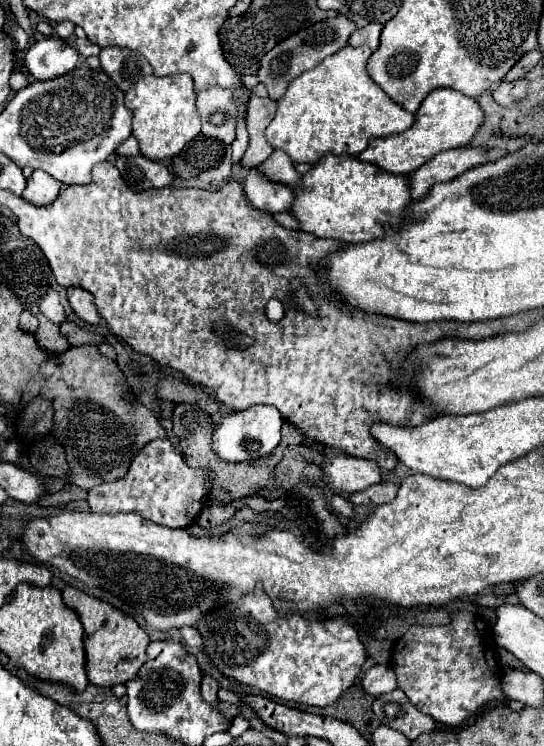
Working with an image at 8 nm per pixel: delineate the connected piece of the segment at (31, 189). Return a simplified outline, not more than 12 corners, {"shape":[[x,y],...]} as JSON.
{"shape":[[34,169],[22,197],[46,205],[56,199],[60,183]]}

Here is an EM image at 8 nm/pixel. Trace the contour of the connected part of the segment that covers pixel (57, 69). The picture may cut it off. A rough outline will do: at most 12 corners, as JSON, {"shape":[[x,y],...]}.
{"shape":[[62,39],[36,41],[24,67],[36,81],[70,73],[78,51]]}

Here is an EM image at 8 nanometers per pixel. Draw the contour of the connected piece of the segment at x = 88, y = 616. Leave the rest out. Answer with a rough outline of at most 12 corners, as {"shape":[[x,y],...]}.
{"shape":[[70,585],[90,683],[114,687],[146,663],[148,633]]}

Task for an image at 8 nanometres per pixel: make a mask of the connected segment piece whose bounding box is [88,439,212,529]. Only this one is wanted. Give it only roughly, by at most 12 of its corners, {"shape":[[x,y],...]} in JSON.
{"shape":[[168,439],[122,479],[90,489],[94,513],[184,529],[208,501],[206,471]]}

